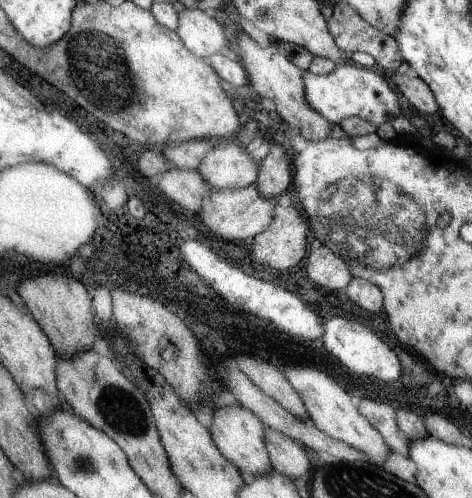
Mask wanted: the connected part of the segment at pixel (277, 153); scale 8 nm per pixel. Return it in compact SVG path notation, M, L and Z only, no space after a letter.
M276 144L261 160L255 185L265 197L285 196L293 176L293 160L282 144Z

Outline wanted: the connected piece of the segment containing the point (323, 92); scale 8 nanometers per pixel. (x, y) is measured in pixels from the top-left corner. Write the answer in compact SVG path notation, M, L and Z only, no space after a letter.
M350 62L350 64L337 66L326 76L316 75L306 70L303 74L305 97L318 114L333 124L339 124L341 120L350 116L358 116L362 120L373 122L377 127L390 124L396 116L402 114L400 98L390 88L386 78L374 74L374 69Z

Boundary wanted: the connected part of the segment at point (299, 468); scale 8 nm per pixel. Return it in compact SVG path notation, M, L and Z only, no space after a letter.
M264 426L266 426L266 444L274 470L291 476L294 480L308 474L312 466L304 446L274 427Z

